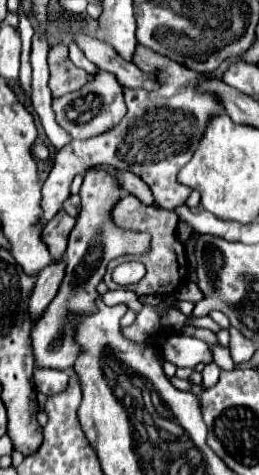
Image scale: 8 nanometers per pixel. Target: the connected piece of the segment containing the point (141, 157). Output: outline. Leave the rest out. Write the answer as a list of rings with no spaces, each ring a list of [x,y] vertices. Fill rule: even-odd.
[[[137,45],[131,61],[143,73],[155,73],[159,89],[145,91],[145,89],[123,87],[127,115],[121,119],[121,123],[109,133],[103,133],[89,141],[73,141],[71,145],[67,145],[55,155],[55,165],[47,181],[43,183],[43,191],[41,191],[43,213],[39,221],[43,225],[59,213],[59,209],[71,195],[73,177],[97,165],[123,169],[139,175],[149,185],[153,197],[161,203],[163,209],[173,211],[177,205],[183,205],[185,199],[189,197],[191,189],[177,181],[177,173],[181,171],[183,165],[191,161],[193,153],[197,151],[197,145],[209,125],[209,119],[223,113],[221,99],[217,99],[215,93],[201,91],[201,81],[209,81],[209,79],[221,81],[221,73],[225,73],[225,69],[237,59],[229,59],[225,61],[225,65],[219,65],[213,73],[201,75],[193,69],[187,69],[185,65],[177,65],[177,61],[169,61],[169,57],[161,57],[159,53],[153,53],[151,49]]]

